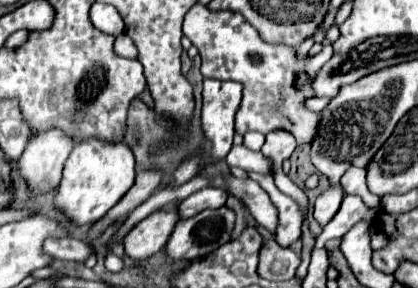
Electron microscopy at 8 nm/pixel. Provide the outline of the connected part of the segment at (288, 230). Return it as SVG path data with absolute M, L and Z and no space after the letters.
M250 175L252 179L256 179L270 195L272 203L278 207L280 213L280 223L276 229L276 241L284 247L292 245L294 241L300 239L300 225L302 225L302 213L300 207L296 205L294 199L290 199L288 195L280 193L274 185L274 181L270 177L262 177L262 175Z

